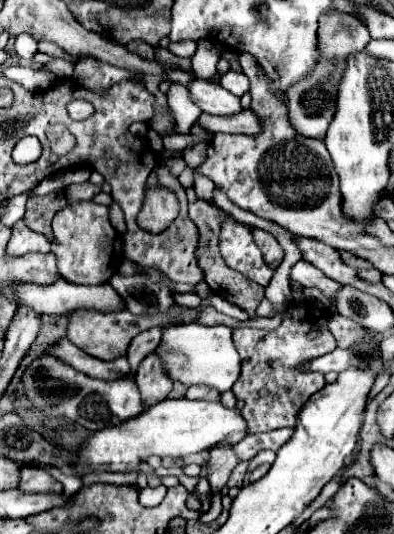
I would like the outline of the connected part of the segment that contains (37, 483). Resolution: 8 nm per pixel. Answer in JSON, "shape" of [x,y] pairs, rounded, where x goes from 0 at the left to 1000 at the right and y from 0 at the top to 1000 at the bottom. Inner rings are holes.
{"shape":[[[53,878],[48,916],[58,919],[155,919],[160,908],[124,886],[84,886],[84,878]]]}

